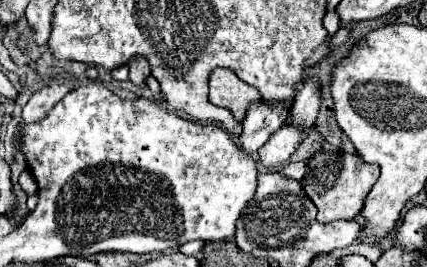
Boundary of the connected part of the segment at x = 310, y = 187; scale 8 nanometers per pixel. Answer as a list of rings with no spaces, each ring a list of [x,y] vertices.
[[[319,150],[307,160],[307,172],[301,178],[301,186],[305,194],[313,200],[317,206],[317,220],[327,224],[333,220],[351,220],[359,214],[359,208],[363,206],[363,196],[373,188],[375,180],[379,178],[379,168],[375,164],[363,162],[357,154],[349,154],[343,150]]]

